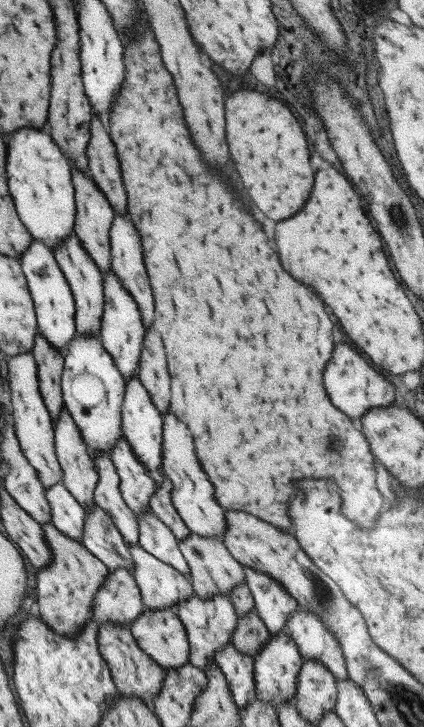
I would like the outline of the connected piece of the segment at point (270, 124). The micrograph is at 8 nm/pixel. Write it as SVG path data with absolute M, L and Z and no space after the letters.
M250 90L234 92L225 108L230 154L248 196L274 222L294 216L308 200L314 184L310 150L298 120L282 102Z

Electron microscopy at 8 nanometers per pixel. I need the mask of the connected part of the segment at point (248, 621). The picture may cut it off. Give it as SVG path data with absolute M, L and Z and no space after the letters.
M253 610L237 620L231 643L238 652L254 658L257 652L269 643L270 639L271 634L266 625L258 617L258 613Z

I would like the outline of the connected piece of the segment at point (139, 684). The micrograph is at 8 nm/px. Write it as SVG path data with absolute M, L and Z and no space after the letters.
M109 622L100 624L97 643L100 654L107 662L115 687L121 696L139 696L145 702L157 696L165 679L165 671L137 645L128 626L109 624Z

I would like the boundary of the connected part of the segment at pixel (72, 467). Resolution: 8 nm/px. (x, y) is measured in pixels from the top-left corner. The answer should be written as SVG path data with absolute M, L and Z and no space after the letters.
M65 406L54 423L54 430L55 453L63 470L62 483L86 512L86 508L95 505L94 491L99 475L86 443Z

